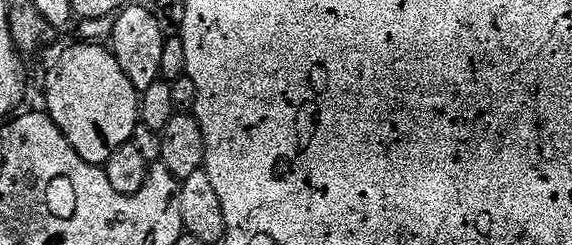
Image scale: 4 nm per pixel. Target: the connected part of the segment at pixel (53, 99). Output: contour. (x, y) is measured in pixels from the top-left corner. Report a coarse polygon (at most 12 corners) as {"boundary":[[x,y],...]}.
{"boundary":[[112,49],[65,50],[47,113],[104,167],[139,130],[139,91]]}

